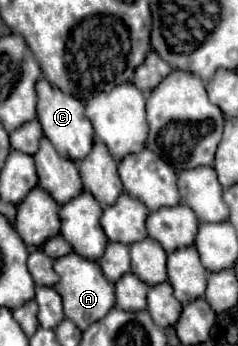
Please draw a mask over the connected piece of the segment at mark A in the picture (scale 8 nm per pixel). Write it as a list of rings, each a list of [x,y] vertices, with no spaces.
[[[74,252],[68,256],[62,256],[54,262],[54,270],[60,276],[60,282],[54,286],[54,290],[64,300],[64,314],[68,320],[72,320],[80,330],[86,330],[96,320],[104,318],[108,310],[116,304],[114,296],[114,284],[106,280],[106,276],[100,272],[98,262],[84,260],[82,256],[76,256]]]

